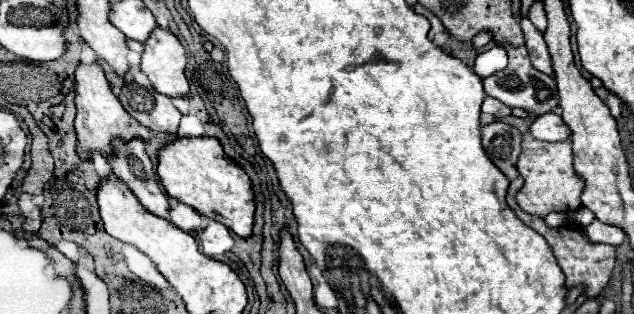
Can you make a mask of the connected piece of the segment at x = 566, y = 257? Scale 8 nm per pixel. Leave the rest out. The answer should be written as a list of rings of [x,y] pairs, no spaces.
[[[509,200],[509,206],[515,210],[515,214],[521,218],[521,222],[525,222],[529,228],[533,228],[535,232],[539,232],[547,244],[551,246],[553,254],[557,256],[557,262],[567,278],[567,288],[583,284],[585,286],[585,294],[589,298],[599,298],[603,288],[609,282],[613,264],[615,264],[615,246],[607,246],[607,244],[593,244],[585,238],[583,230],[575,230],[575,228],[547,228],[547,224],[543,222],[543,218],[527,214],[519,208],[517,200]]]

